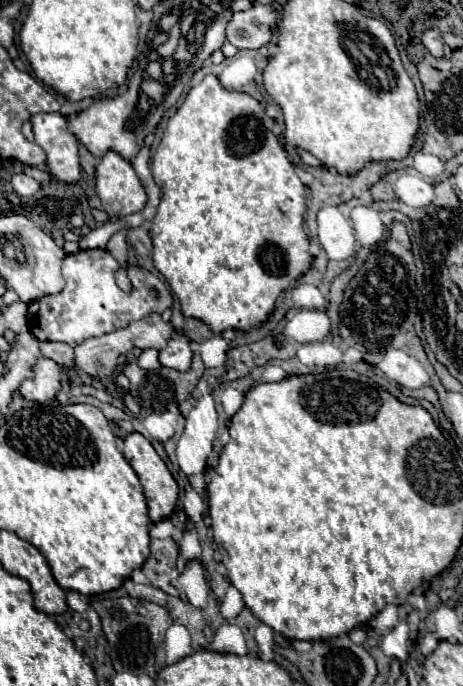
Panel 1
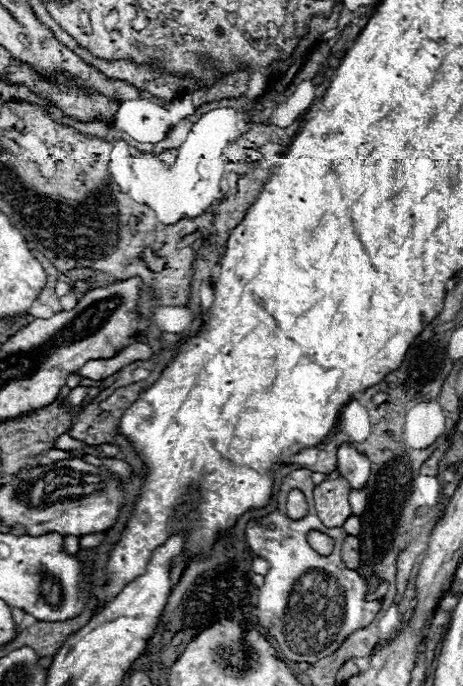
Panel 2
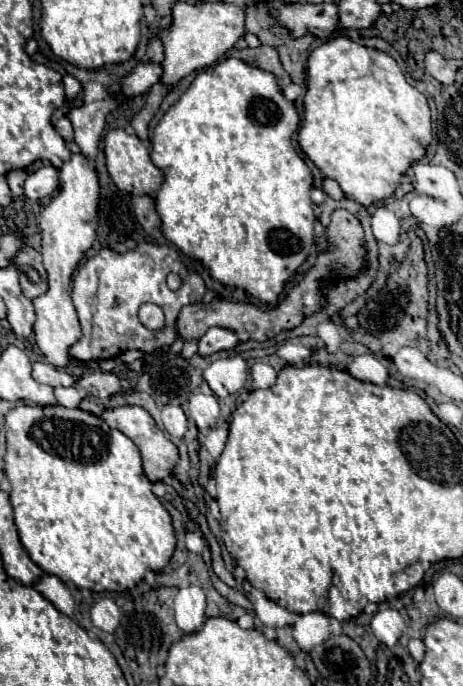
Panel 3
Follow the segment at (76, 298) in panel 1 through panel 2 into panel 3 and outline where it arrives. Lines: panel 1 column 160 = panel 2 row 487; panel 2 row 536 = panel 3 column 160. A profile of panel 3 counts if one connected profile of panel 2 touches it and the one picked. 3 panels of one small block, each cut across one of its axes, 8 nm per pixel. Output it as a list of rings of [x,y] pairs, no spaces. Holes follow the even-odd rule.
[[[142,242],[136,250],[128,250],[126,254],[118,254],[110,248],[102,248],[94,258],[86,260],[76,274],[72,277],[72,289],[70,296],[75,306],[81,325],[82,338],[70,348],[70,356],[82,362],[90,360],[104,360],[104,358],[116,358],[126,350],[140,350],[140,352],[152,352],[164,344],[174,344],[178,338],[176,332],[176,318],[182,306],[198,302],[206,294],[204,278],[196,272],[184,266],[180,260],[178,250],[170,246],[158,246]],[[170,272],[180,274],[182,288],[172,292],[166,286],[166,276]],[[146,302],[158,304],[166,314],[166,328],[162,332],[150,332],[144,328],[138,320],[138,308]],[[134,330],[136,338],[132,338],[128,332]]]

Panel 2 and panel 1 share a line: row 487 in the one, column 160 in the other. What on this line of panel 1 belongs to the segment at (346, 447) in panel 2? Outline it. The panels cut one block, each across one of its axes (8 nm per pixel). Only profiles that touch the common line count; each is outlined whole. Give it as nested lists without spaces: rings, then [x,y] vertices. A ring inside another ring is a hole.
[[[172,338],[164,350],[158,352],[158,360],[166,368],[174,370],[188,370],[192,362],[192,348],[186,338]]]

